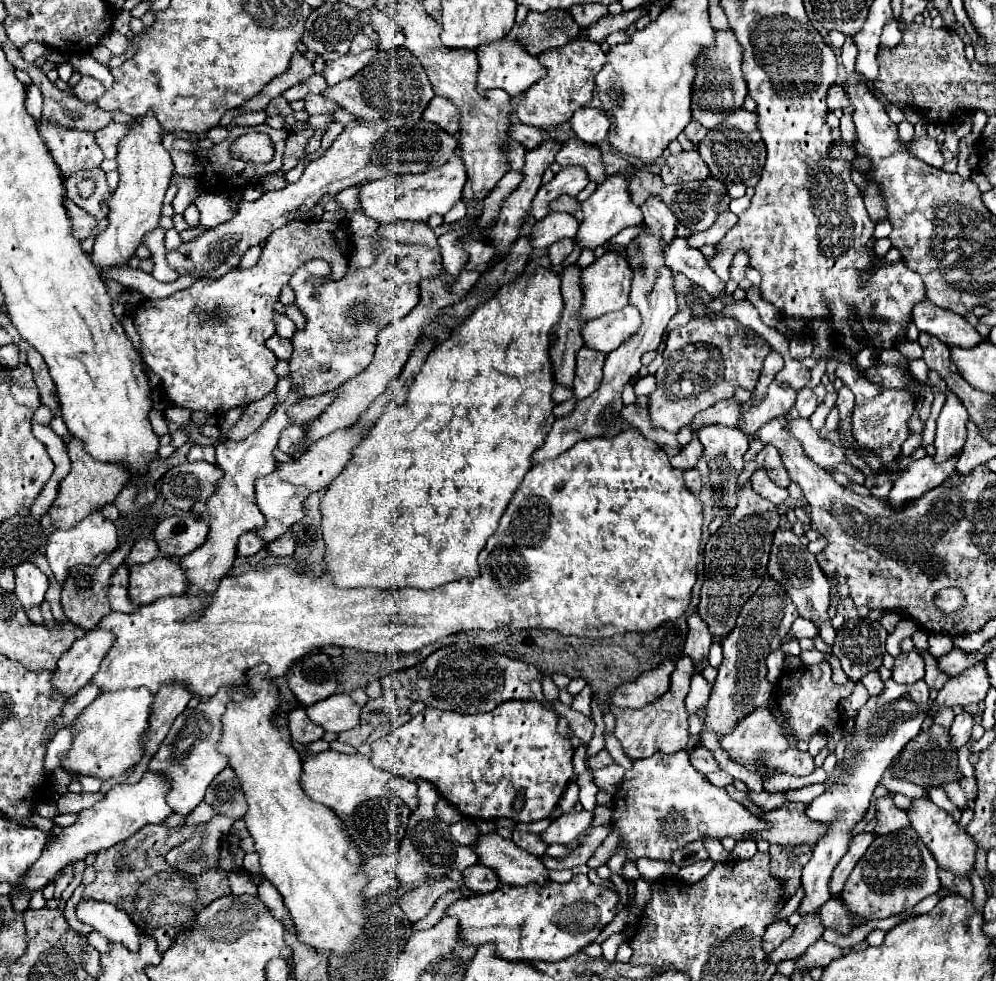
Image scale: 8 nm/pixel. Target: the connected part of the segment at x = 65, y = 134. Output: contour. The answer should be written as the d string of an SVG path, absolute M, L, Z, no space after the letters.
M37 121L39 133L51 153L51 159L61 169L61 177L71 177L79 171L89 171L101 165L103 151L95 143L93 133L65 129L55 123Z

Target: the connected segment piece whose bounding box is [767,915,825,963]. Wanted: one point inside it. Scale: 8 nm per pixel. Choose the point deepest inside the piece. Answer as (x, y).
(809, 930)

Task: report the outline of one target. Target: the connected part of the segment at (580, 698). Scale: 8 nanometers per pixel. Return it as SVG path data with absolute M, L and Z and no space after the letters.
M585 687L577 697L575 697L575 701L573 701L573 707L577 709L577 711L581 711L583 715L593 715L591 713L591 707L589 707L589 687Z

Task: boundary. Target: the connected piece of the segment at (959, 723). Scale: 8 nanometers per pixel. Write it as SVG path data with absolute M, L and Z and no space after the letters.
M961 713L955 717L951 725L951 749L963 747L971 739L971 729L973 729L973 715L971 713Z

